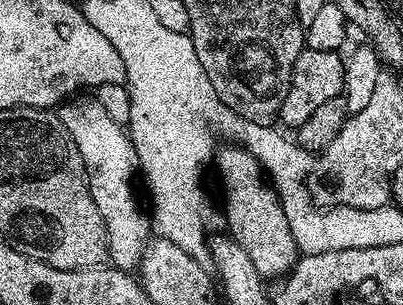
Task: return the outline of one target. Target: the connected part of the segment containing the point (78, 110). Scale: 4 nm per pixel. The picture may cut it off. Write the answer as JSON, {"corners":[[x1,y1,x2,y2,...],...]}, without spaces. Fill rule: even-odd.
{"corners":[[77,95,66,100,56,110,56,114,63,127,67,127,71,139,75,139,79,155,83,155,90,195,106,227,108,260,112,268,136,270,151,237,151,221,133,194,133,180,139,174,139,158,133,146,133,138,119,123,115,123,115,119,109,118,108,112,93,95]]}

